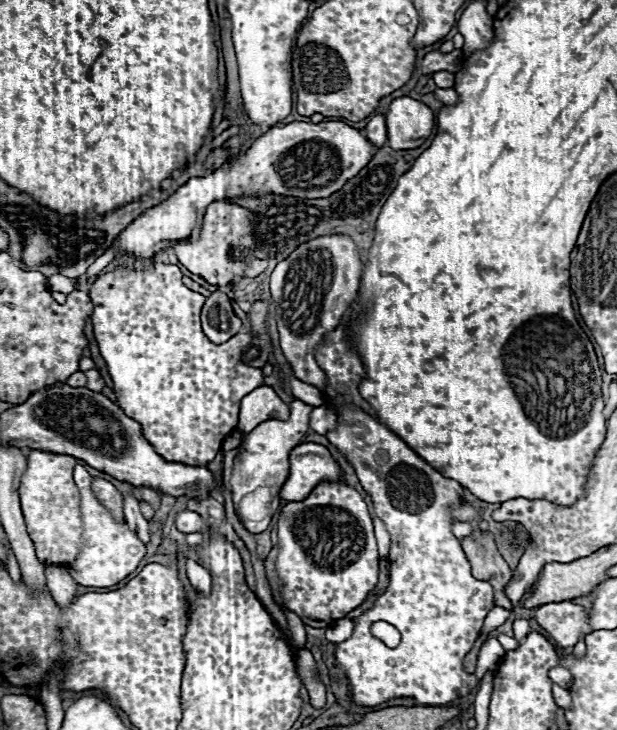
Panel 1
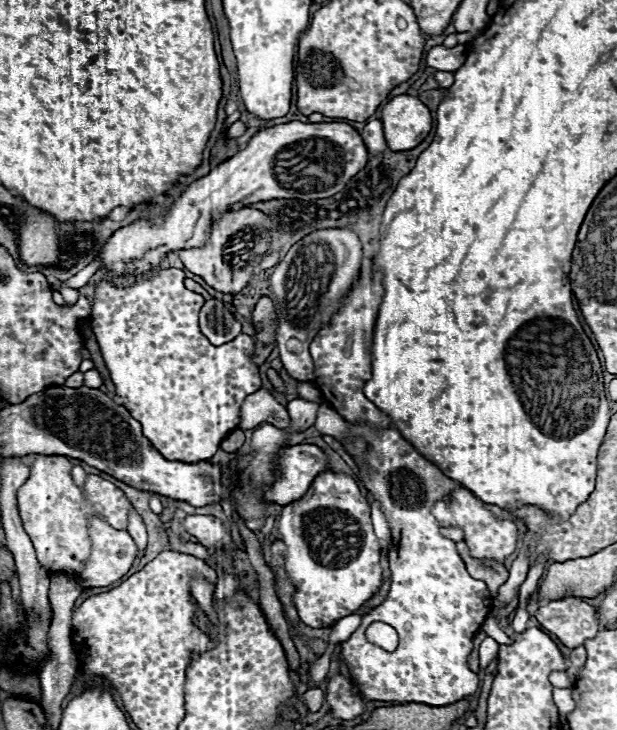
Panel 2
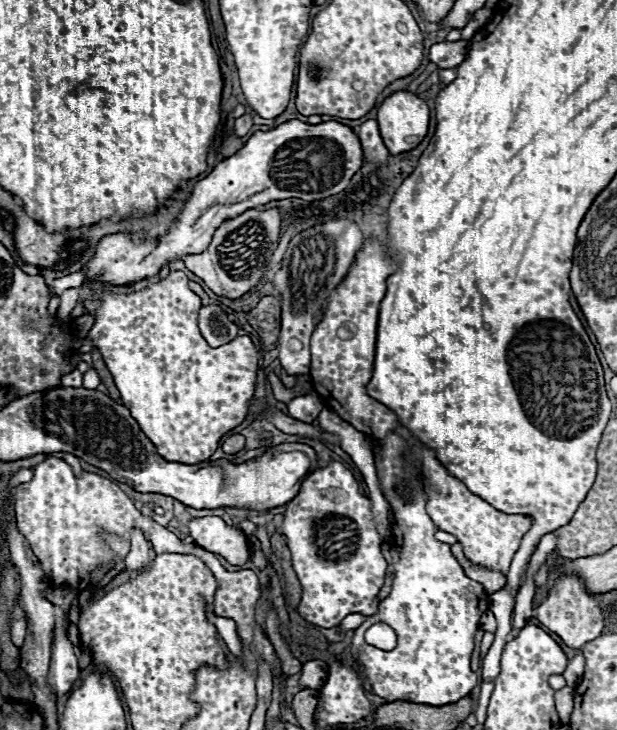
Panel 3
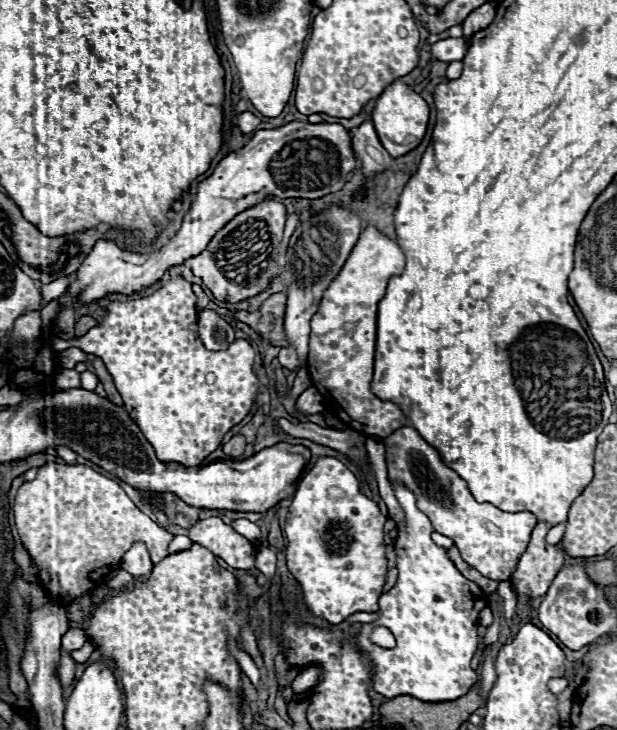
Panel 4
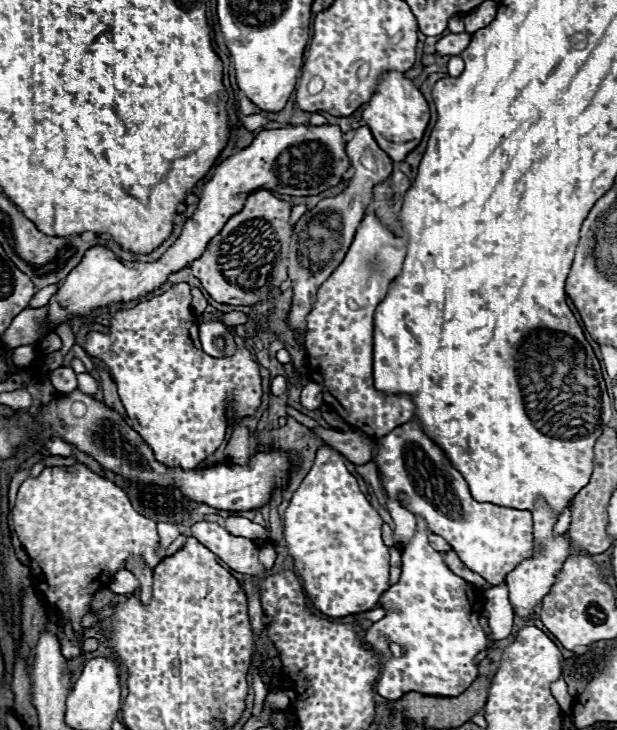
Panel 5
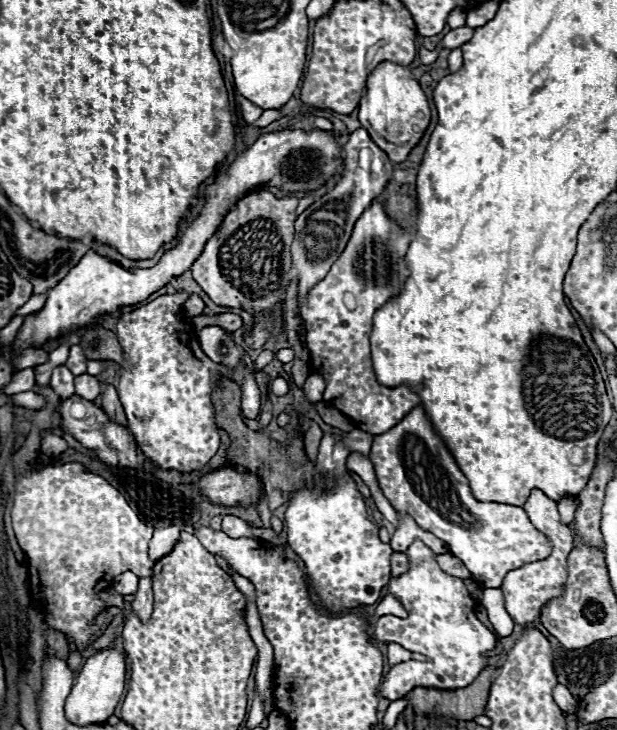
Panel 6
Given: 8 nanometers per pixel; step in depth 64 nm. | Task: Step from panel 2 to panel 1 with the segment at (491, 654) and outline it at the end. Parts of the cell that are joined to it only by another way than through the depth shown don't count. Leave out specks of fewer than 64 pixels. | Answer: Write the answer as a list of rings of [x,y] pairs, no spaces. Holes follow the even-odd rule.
[[[488,638],[482,648],[480,648],[480,656],[478,656],[478,666],[476,666],[476,672],[474,676],[478,680],[482,680],[482,676],[490,670],[490,668],[496,668],[500,664],[500,656],[504,656],[504,648],[500,646],[500,642],[496,638]]]

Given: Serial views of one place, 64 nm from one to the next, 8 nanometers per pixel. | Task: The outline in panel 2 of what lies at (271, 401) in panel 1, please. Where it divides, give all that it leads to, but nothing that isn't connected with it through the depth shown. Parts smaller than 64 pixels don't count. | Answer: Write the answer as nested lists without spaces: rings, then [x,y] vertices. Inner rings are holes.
[[[258,390],[254,394],[250,394],[244,404],[242,404],[242,430],[250,430],[262,422],[274,424],[278,428],[290,428],[292,420],[286,412],[284,406],[280,406],[272,394],[268,394],[266,390]]]

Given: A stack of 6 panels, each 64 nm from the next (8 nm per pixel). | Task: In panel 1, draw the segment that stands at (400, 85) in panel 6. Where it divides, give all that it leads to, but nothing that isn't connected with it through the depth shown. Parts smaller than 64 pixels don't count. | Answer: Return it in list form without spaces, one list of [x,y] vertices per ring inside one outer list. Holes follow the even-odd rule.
[[[410,96],[392,100],[384,116],[390,148],[418,148],[428,140],[434,128],[432,110]]]

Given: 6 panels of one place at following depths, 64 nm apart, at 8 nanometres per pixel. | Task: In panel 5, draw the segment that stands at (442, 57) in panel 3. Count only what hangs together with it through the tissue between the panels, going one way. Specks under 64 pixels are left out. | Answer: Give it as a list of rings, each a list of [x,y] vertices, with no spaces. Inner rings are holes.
[[[460,32],[460,34],[448,34],[448,36],[444,36],[444,38],[440,38],[438,42],[436,42],[436,54],[440,54],[440,56],[444,56],[444,54],[448,54],[448,56],[456,56],[456,54],[460,54],[468,44],[470,44],[470,34],[468,32]]]

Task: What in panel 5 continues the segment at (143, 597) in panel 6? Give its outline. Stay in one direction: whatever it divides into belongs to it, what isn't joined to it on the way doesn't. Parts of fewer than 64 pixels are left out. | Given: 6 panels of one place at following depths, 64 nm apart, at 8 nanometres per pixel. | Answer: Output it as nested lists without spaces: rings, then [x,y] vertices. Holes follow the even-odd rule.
[[[136,560],[128,562],[128,570],[132,570],[138,576],[138,580],[140,580],[140,602],[144,606],[148,606],[148,602],[152,598],[152,570],[148,570],[144,566],[144,562],[136,562]]]

